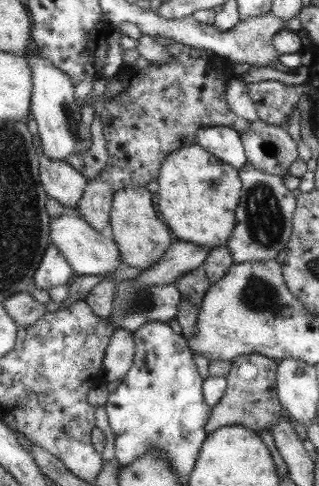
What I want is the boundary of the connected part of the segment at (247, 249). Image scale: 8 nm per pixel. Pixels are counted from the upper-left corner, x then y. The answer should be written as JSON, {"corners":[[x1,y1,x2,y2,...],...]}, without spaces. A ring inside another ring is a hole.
{"corners":[[249,162,237,172,241,180,240,203,234,214,237,226,225,247,232,257,233,264,275,259,289,244,292,235,294,194,288,188,284,188,282,177,254,170]]}

